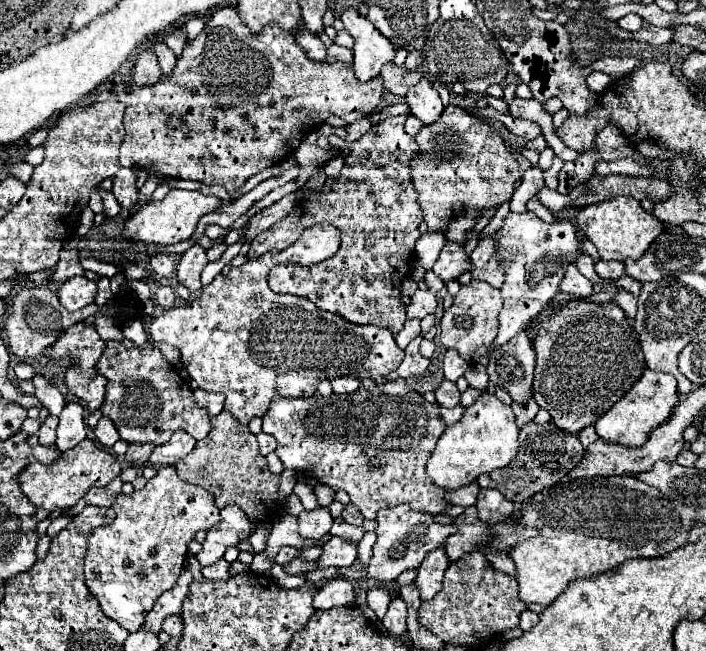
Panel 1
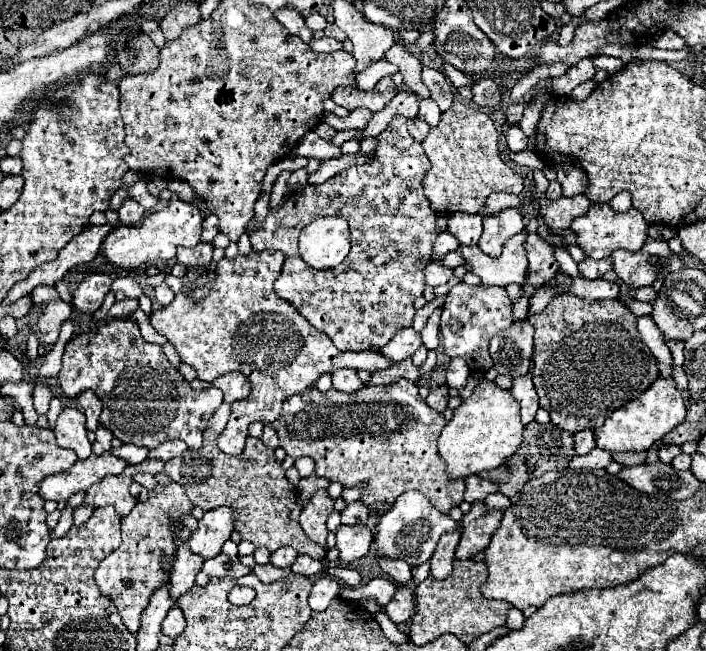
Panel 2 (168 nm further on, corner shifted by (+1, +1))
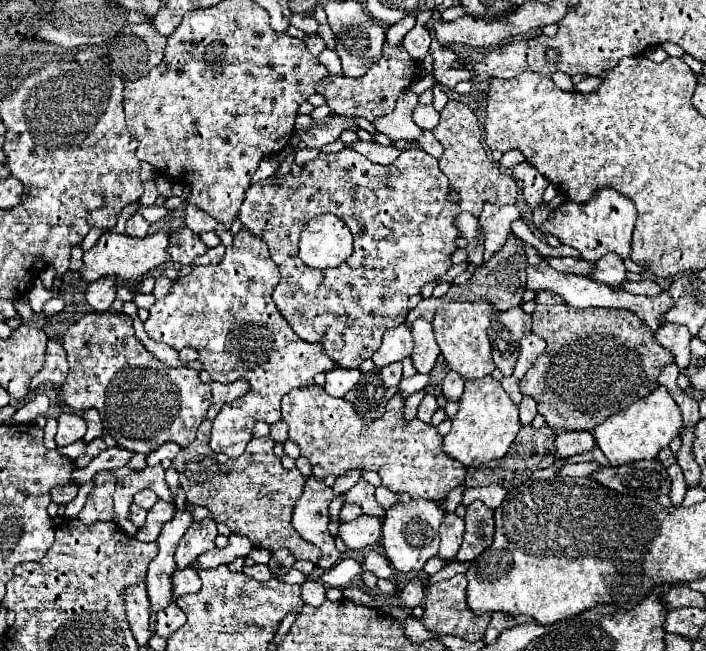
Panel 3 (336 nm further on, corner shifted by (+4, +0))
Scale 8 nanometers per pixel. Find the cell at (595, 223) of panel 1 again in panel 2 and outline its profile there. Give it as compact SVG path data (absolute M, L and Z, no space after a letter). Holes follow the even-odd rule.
M591 204L591 210L581 216L581 218L575 218L573 224L571 224L571 230L575 232L577 236L577 246L589 256L589 258L595 258L595 260L601 260L601 258L607 258L611 256L611 252L623 248L627 252L639 252L641 246L645 244L645 238L647 238L647 224L641 216L639 210L631 208L629 212L615 212L609 204Z

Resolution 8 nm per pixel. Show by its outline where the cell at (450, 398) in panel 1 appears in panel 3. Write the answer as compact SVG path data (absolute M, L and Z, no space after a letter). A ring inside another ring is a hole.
M426 395L424 401L422 401L420 407L418 407L418 419L422 419L422 421L430 421L436 409L438 409L438 405L436 405L436 397L434 397L434 395Z

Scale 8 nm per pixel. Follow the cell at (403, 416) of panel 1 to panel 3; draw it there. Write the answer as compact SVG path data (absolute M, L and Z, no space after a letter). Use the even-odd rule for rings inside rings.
M310 385L306 389L290 391L286 397L282 397L282 419L288 423L288 439L294 441L300 447L300 455L304 455L312 463L312 475L316 479L324 479L326 475L342 477L348 471L376 471L382 479L382 485L386 485L394 493L408 493L410 497L424 497L432 501L442 501L448 491L456 489L460 483L464 483L466 467L454 459L450 459L442 451L442 437L438 429L432 423L414 419L404 419L404 403L406 397L396 393L388 405L386 413L374 421L366 421L354 405L346 399L336 399L326 393L324 387Z

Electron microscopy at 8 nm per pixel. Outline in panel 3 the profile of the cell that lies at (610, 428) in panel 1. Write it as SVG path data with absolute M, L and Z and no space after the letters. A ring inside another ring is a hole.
M660 385L658 389L654 389L654 393L650 393L650 397L636 401L628 409L610 415L604 423L600 423L594 429L594 439L596 445L602 449L602 453L608 457L608 461L614 467L618 467L622 463L632 463L640 459L656 459L658 451L666 447L680 433L680 427L682 427L682 413L676 401L670 397L670 393L666 393L666 389L662 389Z

